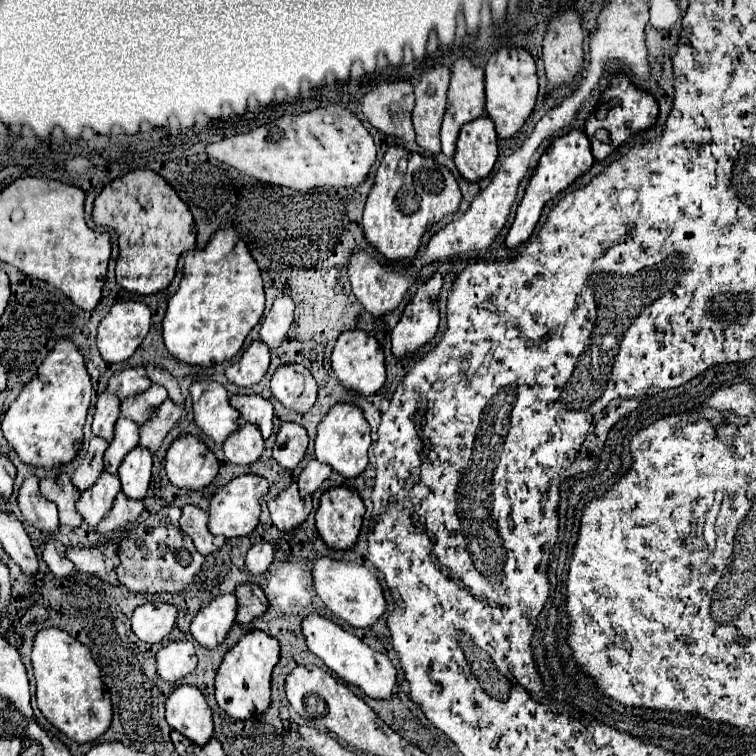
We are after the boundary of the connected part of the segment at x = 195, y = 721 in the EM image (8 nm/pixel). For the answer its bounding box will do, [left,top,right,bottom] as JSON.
[166,684,214,746]

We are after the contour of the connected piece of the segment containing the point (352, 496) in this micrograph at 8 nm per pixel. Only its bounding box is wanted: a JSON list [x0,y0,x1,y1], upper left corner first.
[316,488,364,550]

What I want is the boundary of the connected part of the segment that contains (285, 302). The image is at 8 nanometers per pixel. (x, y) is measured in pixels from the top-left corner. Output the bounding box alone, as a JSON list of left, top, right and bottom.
[260,296,294,350]

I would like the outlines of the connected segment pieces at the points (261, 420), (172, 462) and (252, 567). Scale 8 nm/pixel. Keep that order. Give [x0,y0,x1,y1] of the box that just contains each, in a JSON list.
[[230,394,272,440],[166,436,218,490],[246,542,274,576]]

